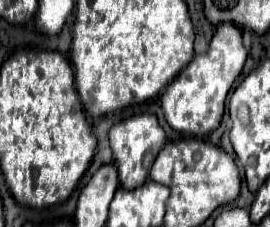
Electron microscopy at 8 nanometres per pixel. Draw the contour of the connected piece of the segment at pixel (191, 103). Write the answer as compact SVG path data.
M231 23L219 25L215 37L209 43L207 53L203 57L193 57L191 63L173 79L173 83L161 95L161 107L167 123L175 131L187 133L197 139L207 137L211 131L215 131L223 117L227 93L235 79L241 75L245 59L247 51L243 47L241 29Z

